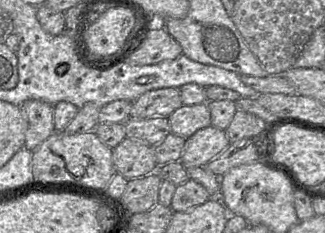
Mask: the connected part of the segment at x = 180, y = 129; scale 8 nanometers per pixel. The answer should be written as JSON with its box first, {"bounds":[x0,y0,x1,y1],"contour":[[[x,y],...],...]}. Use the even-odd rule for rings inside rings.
{"bounds":[168,102,211,139],"contour":[[[208,102],[195,105],[182,105],[168,116],[171,133],[185,139],[197,130],[211,125]]]}

